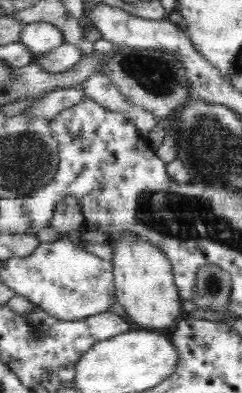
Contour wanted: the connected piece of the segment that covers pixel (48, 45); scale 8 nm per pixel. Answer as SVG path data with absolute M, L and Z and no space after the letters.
M47 22L26 24L19 41L23 42L37 57L57 49L64 42L61 30Z

